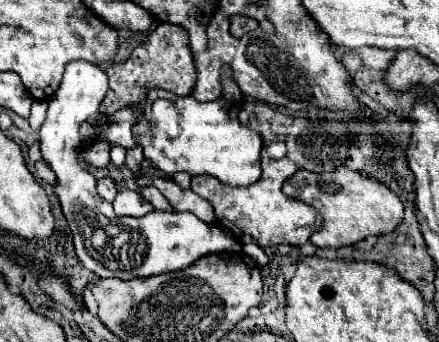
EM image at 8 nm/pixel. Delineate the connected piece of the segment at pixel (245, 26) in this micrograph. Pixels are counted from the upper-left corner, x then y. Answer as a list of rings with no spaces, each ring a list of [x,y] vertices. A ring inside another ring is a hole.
[[[233,16],[231,18],[231,32],[235,36],[243,36],[253,28],[257,28],[257,22],[253,18],[247,18],[247,16]]]

